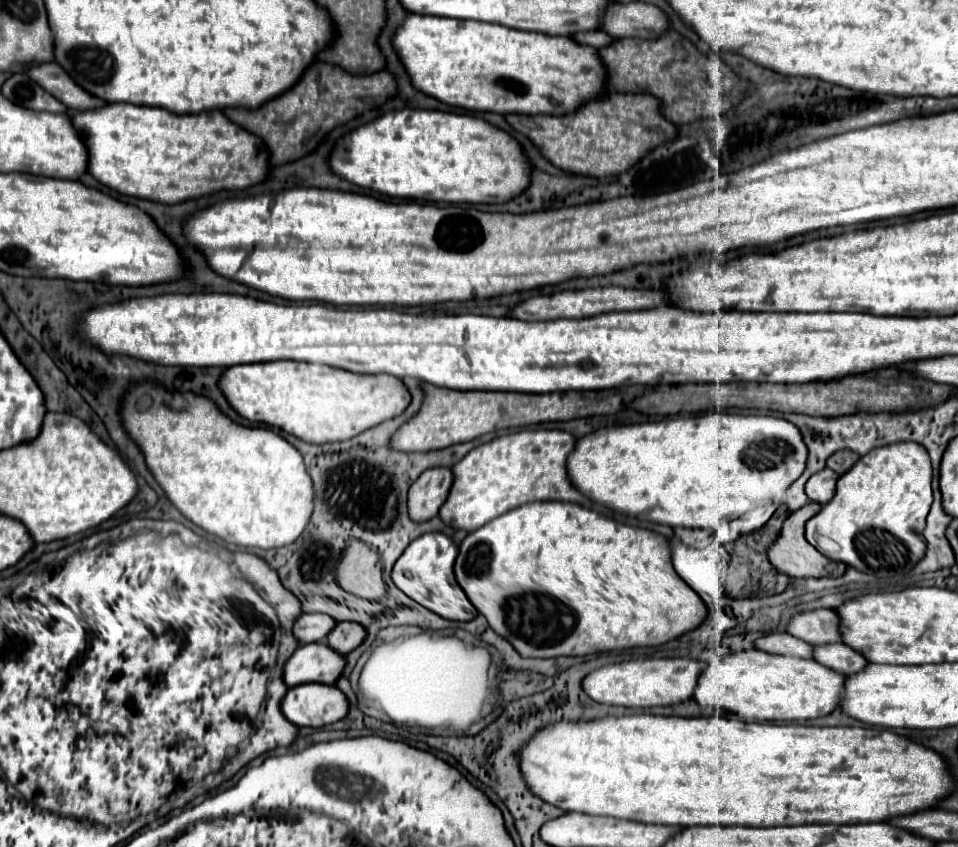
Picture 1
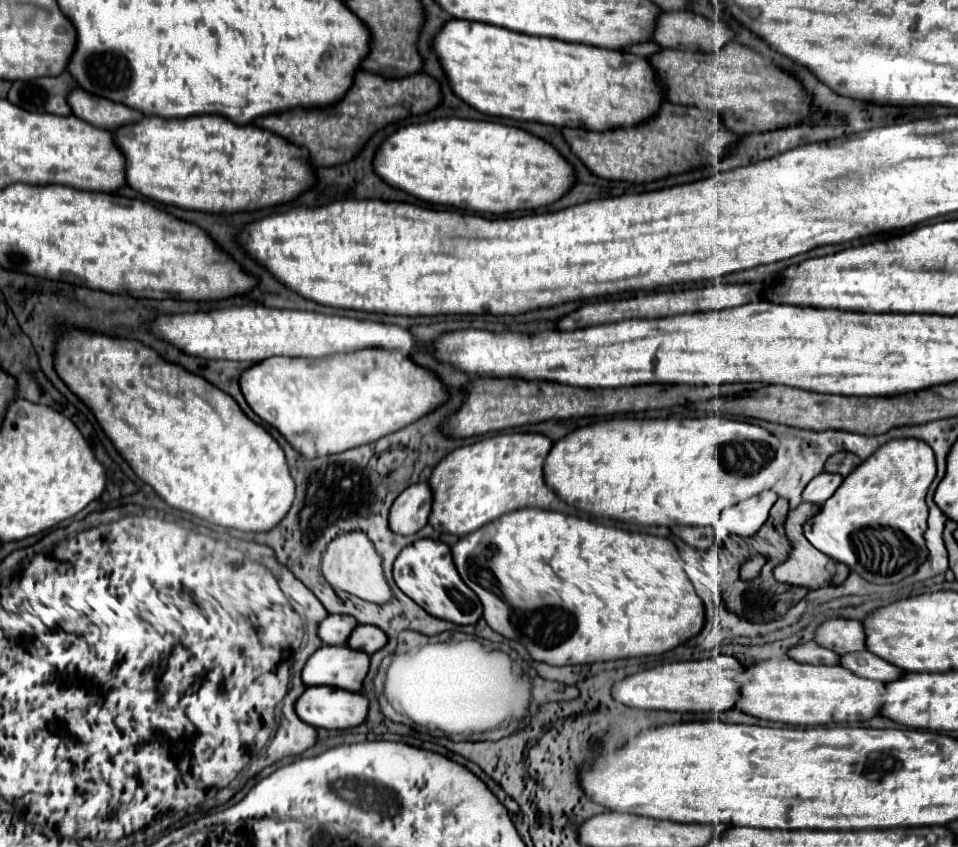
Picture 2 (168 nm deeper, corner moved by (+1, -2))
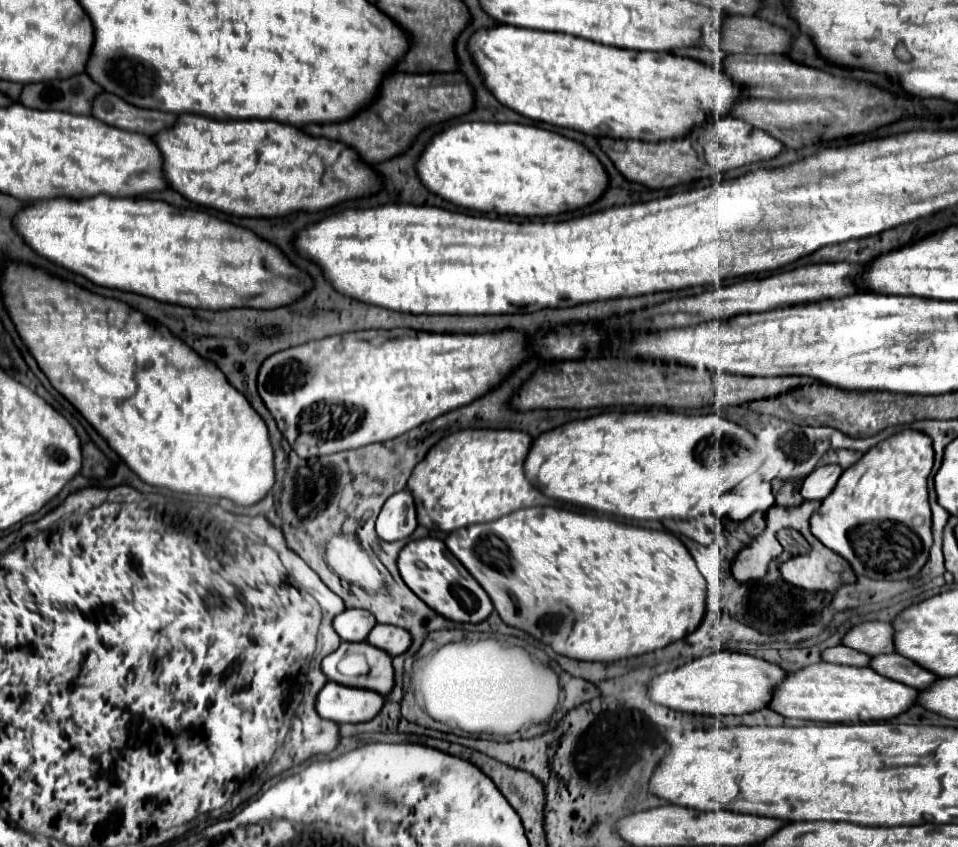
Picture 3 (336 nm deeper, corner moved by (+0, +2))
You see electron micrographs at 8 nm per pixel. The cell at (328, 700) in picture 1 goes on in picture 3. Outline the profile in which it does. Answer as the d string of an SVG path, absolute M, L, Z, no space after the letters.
M328 682L316 700L316 712L332 722L368 722L384 706L384 696L378 692L342 686Z

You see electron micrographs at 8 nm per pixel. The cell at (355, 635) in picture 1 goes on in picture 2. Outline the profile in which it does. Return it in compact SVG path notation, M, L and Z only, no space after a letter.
M357 626L349 640L347 640L347 646L353 648L353 650L361 650L361 652L367 652L367 654L373 654L377 652L379 648L383 648L387 642L385 634L381 630L377 630L375 626Z

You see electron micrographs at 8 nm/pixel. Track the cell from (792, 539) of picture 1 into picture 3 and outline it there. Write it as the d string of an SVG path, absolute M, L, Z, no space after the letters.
M810 520L808 522L790 522L790 528L796 528L808 542L810 542L810 552L798 558L792 558L788 562L784 562L780 566L780 572L784 576L786 582L804 588L804 590L822 590L822 592L834 592L844 584L854 584L856 582L856 574L850 568L848 560L844 560L842 556L838 556L836 552L832 552L830 548L826 548L822 542L818 542L818 538L810 532Z

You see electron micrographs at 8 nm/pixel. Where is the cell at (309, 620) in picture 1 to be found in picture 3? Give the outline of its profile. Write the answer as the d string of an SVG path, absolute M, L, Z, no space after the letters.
M344 610L334 618L334 630L346 642L364 642L374 626L376 618L368 610Z

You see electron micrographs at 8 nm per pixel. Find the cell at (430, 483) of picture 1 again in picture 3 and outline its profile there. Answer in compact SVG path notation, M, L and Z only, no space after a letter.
M402 490L390 496L382 506L376 520L376 534L384 542L396 542L408 538L416 526L418 522L416 522L414 500L408 490Z

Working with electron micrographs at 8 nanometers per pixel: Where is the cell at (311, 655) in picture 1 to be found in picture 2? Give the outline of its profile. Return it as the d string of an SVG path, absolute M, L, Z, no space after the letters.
M321 646L303 666L301 680L305 686L333 686L359 692L369 670L369 654L347 646Z

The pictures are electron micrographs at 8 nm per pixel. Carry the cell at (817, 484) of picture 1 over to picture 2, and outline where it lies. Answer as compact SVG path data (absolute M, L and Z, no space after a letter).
M821 472L819 476L815 476L803 490L803 500L811 502L811 504L823 504L825 500L829 500L835 490L839 488L839 484L843 482L843 478L839 474L829 474L829 472Z

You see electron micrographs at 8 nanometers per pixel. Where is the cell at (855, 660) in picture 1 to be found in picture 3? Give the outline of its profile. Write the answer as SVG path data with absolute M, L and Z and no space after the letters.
M900 654L874 656L874 664L870 664L870 668L878 670L882 676L886 676L890 680L908 684L918 690L926 690L938 680L938 676L934 672L928 672L926 668L918 666L916 662L912 662L910 658L900 656Z

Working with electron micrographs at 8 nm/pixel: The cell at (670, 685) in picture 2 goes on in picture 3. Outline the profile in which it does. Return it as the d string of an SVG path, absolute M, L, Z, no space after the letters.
M722 650L696 658L672 672L656 676L650 684L650 698L656 704L690 714L710 714L710 716L748 714L766 708L770 704L774 688L786 676L788 672L778 664L748 654Z

